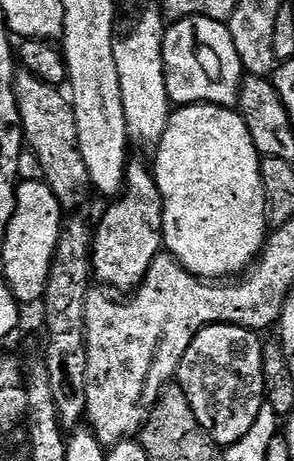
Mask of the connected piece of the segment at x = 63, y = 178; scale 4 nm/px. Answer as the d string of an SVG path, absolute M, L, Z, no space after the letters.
M21 69L16 75L16 103L20 113L20 127L24 130L24 141L27 149L33 150L38 156L44 181L65 211L79 211L76 209L87 200L88 194L93 193L93 189L86 172L86 160L82 160L78 124L74 120L71 101L63 89L46 84L29 70Z

